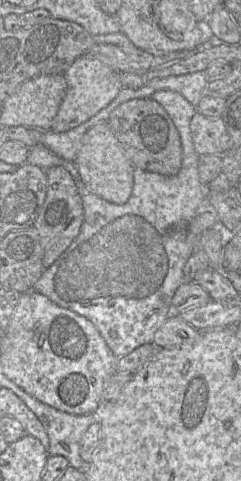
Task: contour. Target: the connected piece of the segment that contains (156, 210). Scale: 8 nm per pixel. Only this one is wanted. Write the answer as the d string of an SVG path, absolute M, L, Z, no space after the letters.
M199 71L155 78L139 88L139 91L130 93L132 99L151 98L166 110L181 137L183 163L179 173L173 176L134 168L132 193L124 204L110 203L89 191L74 162L62 159L44 144L31 147L28 154L26 163L43 170L52 166L64 167L75 180L84 208L84 220L78 236L50 267L45 268L32 290L47 296L58 306L89 319L117 357L128 355L136 348L153 342L157 330L170 318L173 295L186 282L184 267L196 249L197 241L197 236L189 231L189 223L200 213L210 192L210 187L199 177L199 155L195 151L190 131L190 121L198 112L198 102L206 95L207 84L206 72Z

